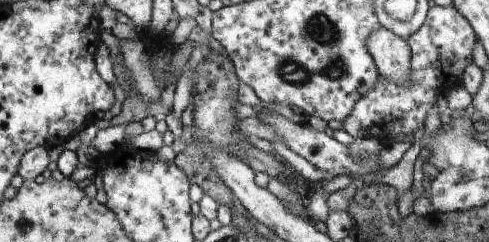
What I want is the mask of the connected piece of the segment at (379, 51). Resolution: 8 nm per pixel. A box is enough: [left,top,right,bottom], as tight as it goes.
[369,27,413,86]

